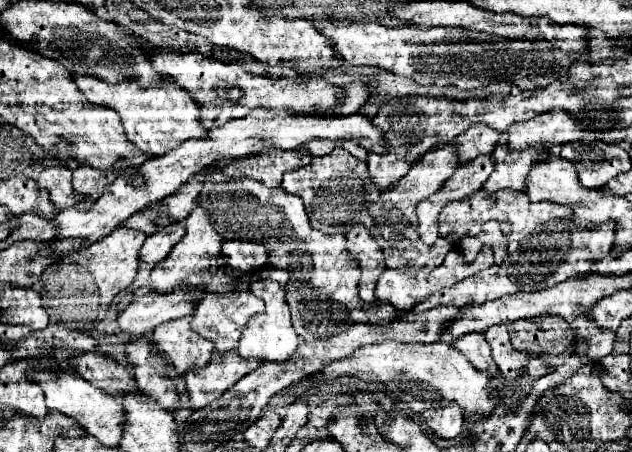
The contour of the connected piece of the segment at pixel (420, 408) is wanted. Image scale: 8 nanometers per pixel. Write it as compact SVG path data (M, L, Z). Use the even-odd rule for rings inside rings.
M383 341L383 343L377 343L377 345L363 345L359 347L351 357L347 359L341 359L341 361L333 361L329 363L327 367L323 367L321 371L323 379L333 379L337 375L355 375L363 381L377 381L377 383L399 383L403 381L403 401L409 405L409 409L413 413L423 413L425 409L435 409L435 407L441 407L443 403L439 401L459 401L461 409L463 409L463 415L467 419L467 427L465 427L465 433L467 429L471 427L471 423L487 417L495 405L499 403L499 389L503 387L503 379L501 377L487 377L485 373L479 373L455 347L451 347L449 343L397 343L397 341Z

